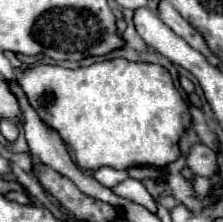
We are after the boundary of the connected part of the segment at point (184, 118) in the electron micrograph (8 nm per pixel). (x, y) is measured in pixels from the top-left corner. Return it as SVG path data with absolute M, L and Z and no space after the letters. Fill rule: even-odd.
M113 59L95 63L81 69L65 69L59 65L35 65L21 73L17 79L23 91L29 95L29 101L45 123L49 123L65 143L71 143L77 163L83 171L93 173L101 167L129 169L137 165L165 167L167 163L179 157L179 135L191 127L187 103L181 99L177 87L167 69L161 65L149 63L131 63L127 59ZM43 97L49 97L49 103L43 105Z

